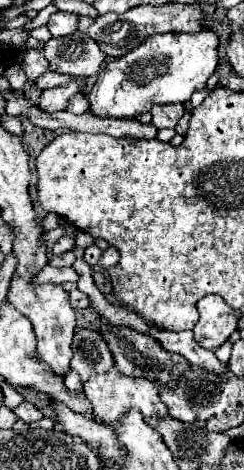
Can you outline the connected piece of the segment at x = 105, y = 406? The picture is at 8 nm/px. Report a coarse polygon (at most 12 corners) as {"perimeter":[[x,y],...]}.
{"perimeter":[[117,368],[83,384],[95,418],[115,424],[129,408],[165,416],[151,380]]}

